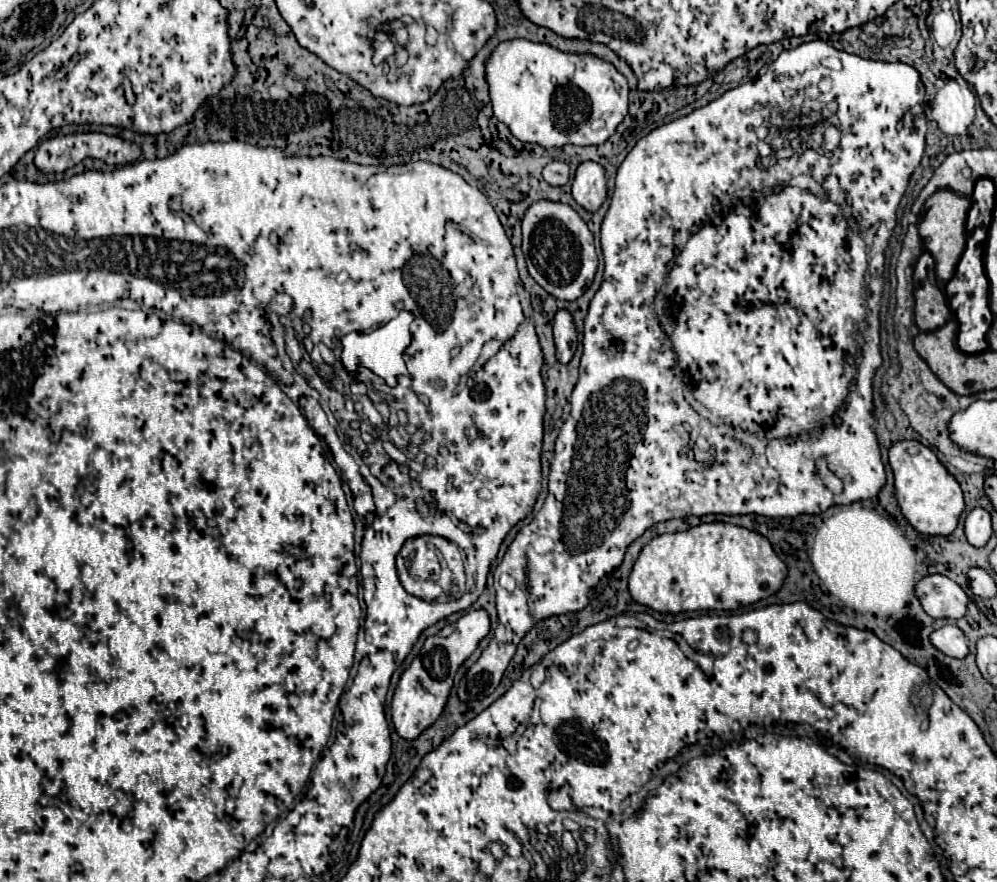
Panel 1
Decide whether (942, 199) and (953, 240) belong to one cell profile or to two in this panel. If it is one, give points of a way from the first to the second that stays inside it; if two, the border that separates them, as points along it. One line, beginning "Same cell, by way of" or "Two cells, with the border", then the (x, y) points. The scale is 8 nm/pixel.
Same cell, by way of (947, 220)

